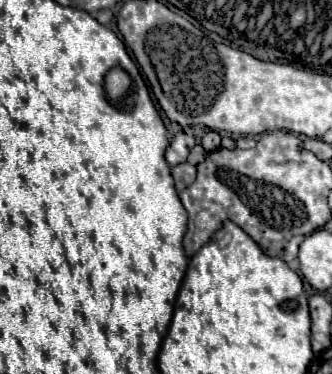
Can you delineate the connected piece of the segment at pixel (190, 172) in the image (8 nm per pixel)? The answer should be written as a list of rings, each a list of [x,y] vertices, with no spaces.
[[[183,162],[183,164],[177,164],[171,168],[171,176],[175,180],[175,186],[177,190],[183,190],[187,184],[191,184],[195,180],[195,166]]]

